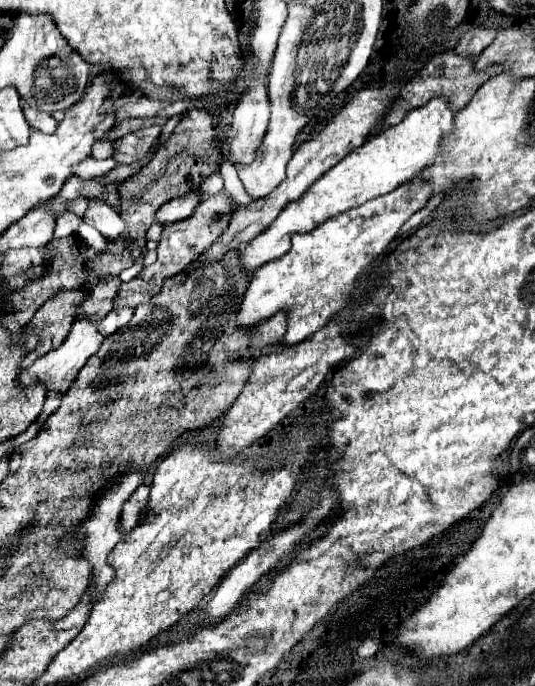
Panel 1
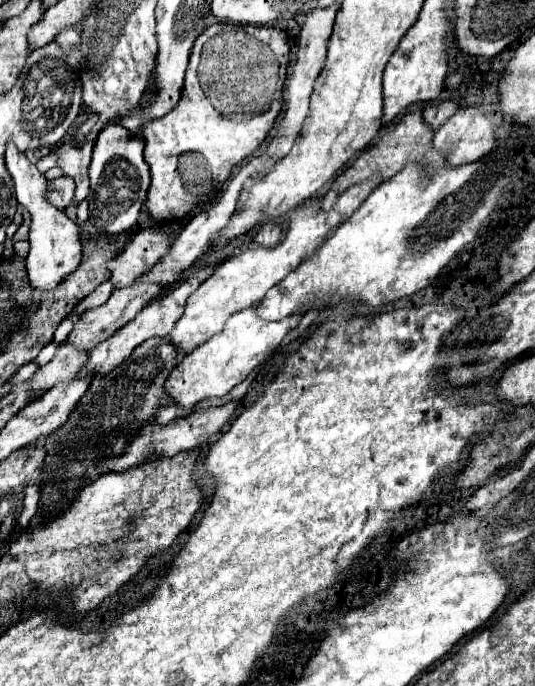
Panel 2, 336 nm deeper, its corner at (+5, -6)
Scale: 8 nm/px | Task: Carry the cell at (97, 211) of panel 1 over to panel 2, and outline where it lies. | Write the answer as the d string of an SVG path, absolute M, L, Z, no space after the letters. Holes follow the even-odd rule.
M59 177L49 181L49 201L55 203L55 207L59 209L67 209L73 203L73 195L75 195L75 183L71 177Z

